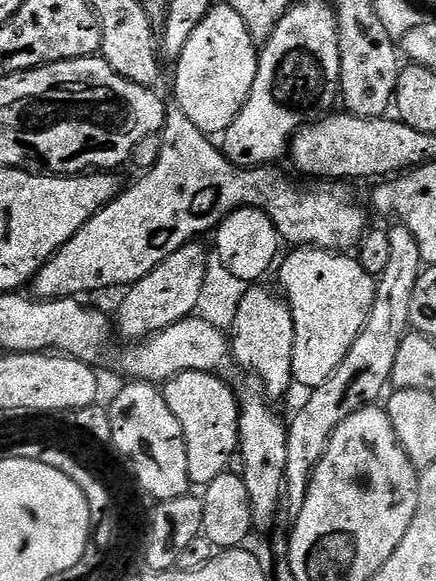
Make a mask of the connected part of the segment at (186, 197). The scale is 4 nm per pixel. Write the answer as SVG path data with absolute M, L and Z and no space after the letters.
M178 103L167 105L167 118L163 124L163 131L159 134L161 139L161 155L157 159L157 163L153 168L146 170L142 174L143 177L136 185L131 185L122 190L114 201L110 201L108 205L103 206L98 213L93 215L93 219L89 219L89 223L85 223L85 227L81 227L81 231L77 231L77 235L73 235L73 239L69 239L69 243L65 243L58 249L54 255L47 260L39 269L39 273L33 282L35 288L34 296L44 301L56 301L62 297L78 298L79 293L95 293L98 289L111 289L114 285L123 285L122 287L130 287L139 282L145 275L149 275L149 271L153 271L153 267L157 267L157 263L161 263L165 259L169 259L169 255L173 255L173 251L177 251L181 247L185 247L196 239L202 238L202 233L210 234L219 228L219 224L227 218L230 213L238 209L260 209L265 215L269 215L269 219L273 223L273 227L277 227L280 238L284 242L288 241L291 247L314 247L316 249L329 249L332 251L351 251L359 244L359 240L363 238L364 233L369 228L367 222L367 213L363 210L361 202L355 198L355 193L350 189L347 183L315 183L312 189L302 189L295 181L290 181L283 173L278 173L275 167L256 167L253 169L238 169L232 162L230 157L223 152L218 144L214 145L212 138L206 133L202 133L197 127L197 123L189 120L189 115L185 115L185 111L181 111Z

